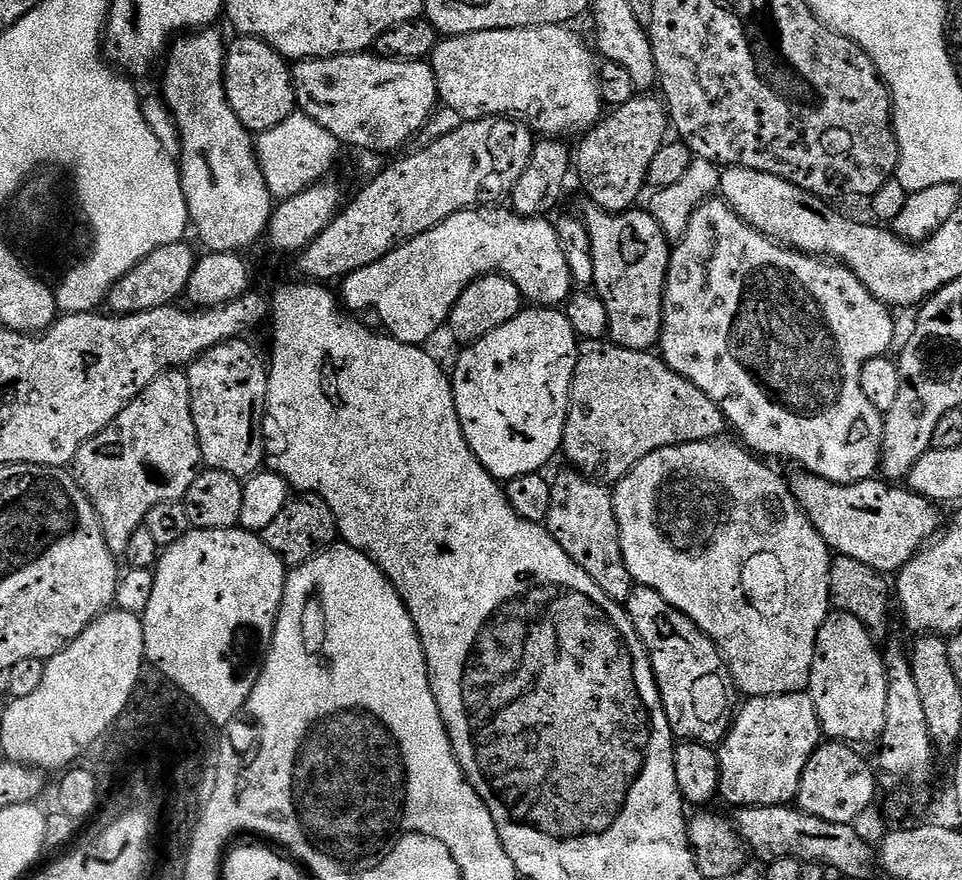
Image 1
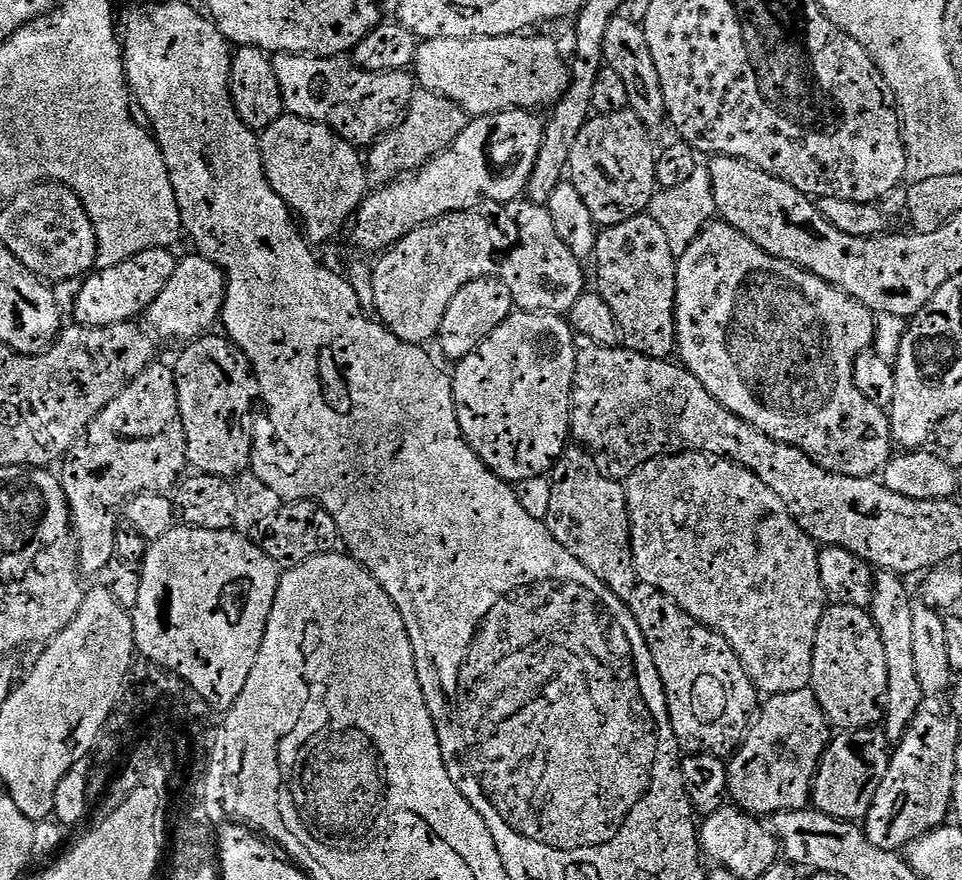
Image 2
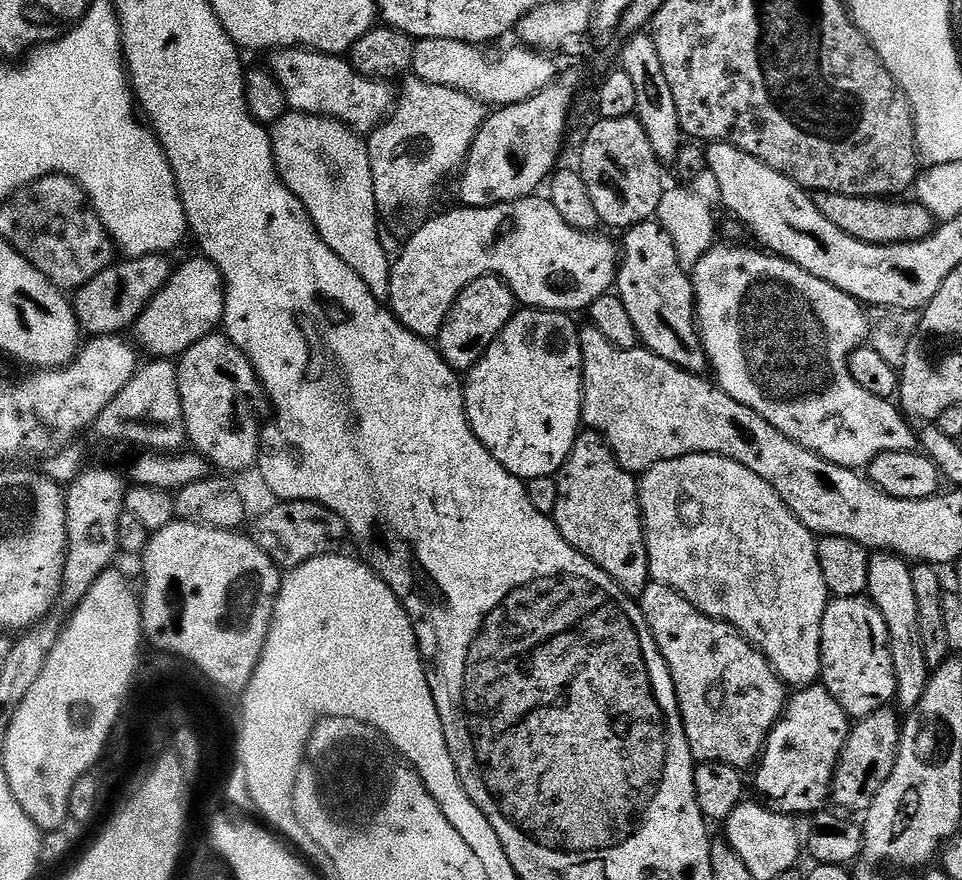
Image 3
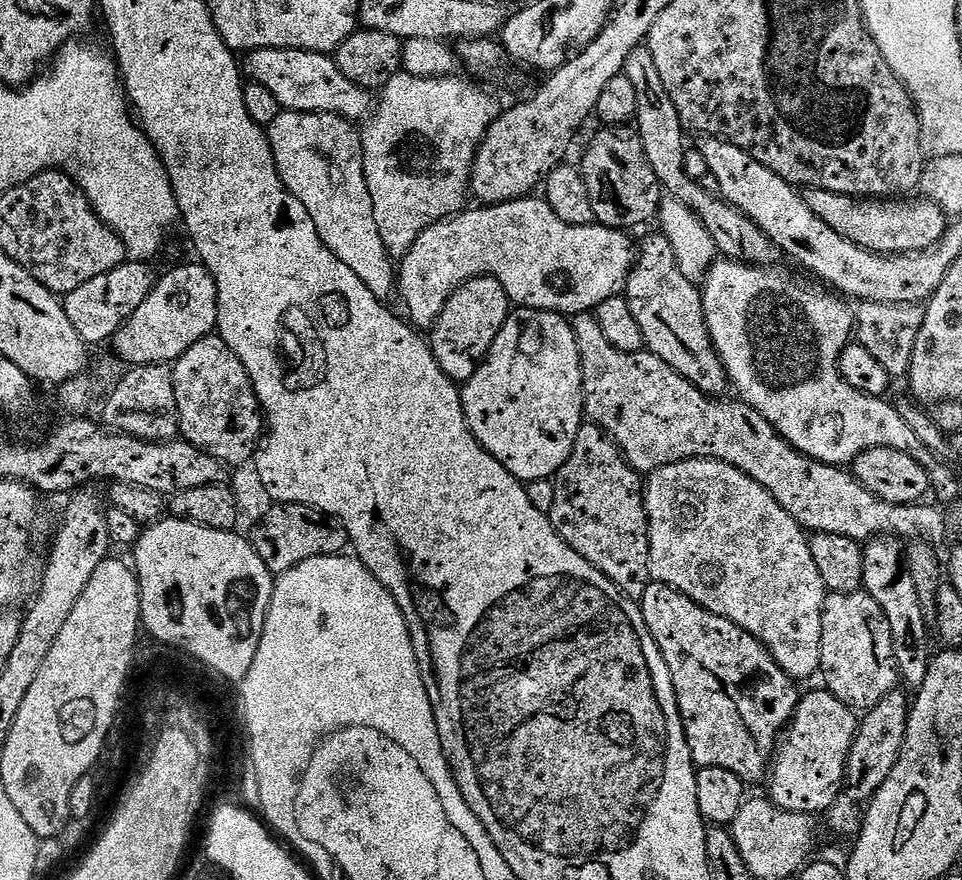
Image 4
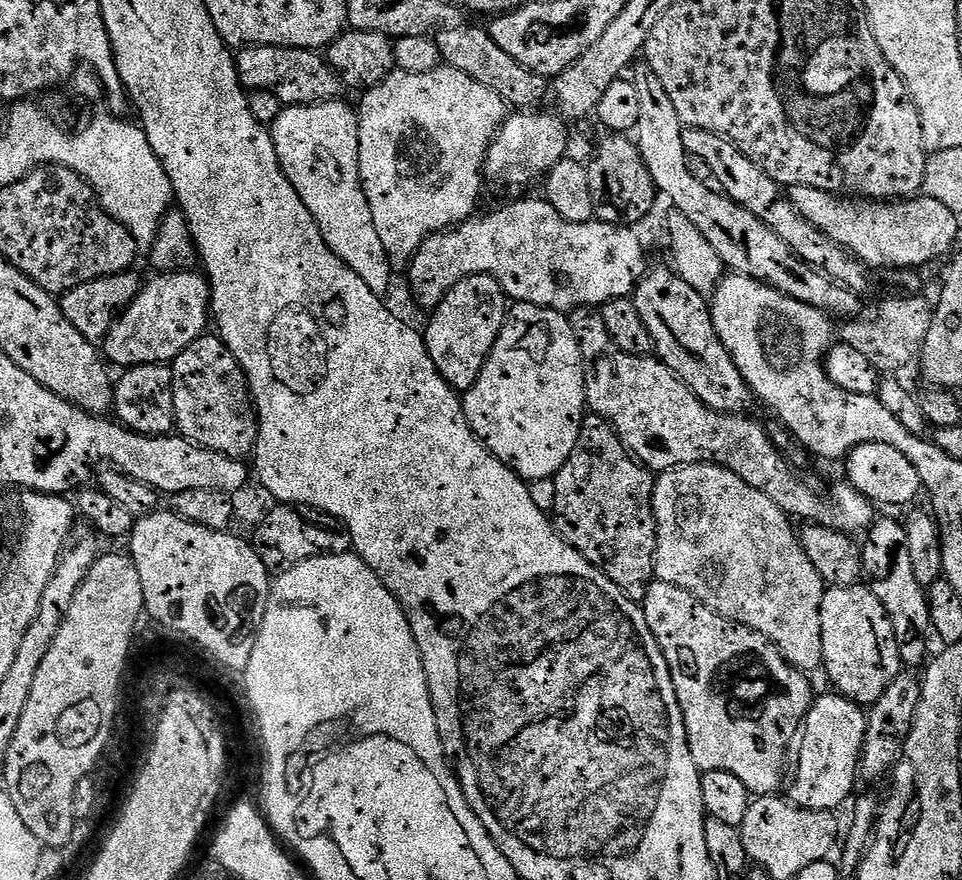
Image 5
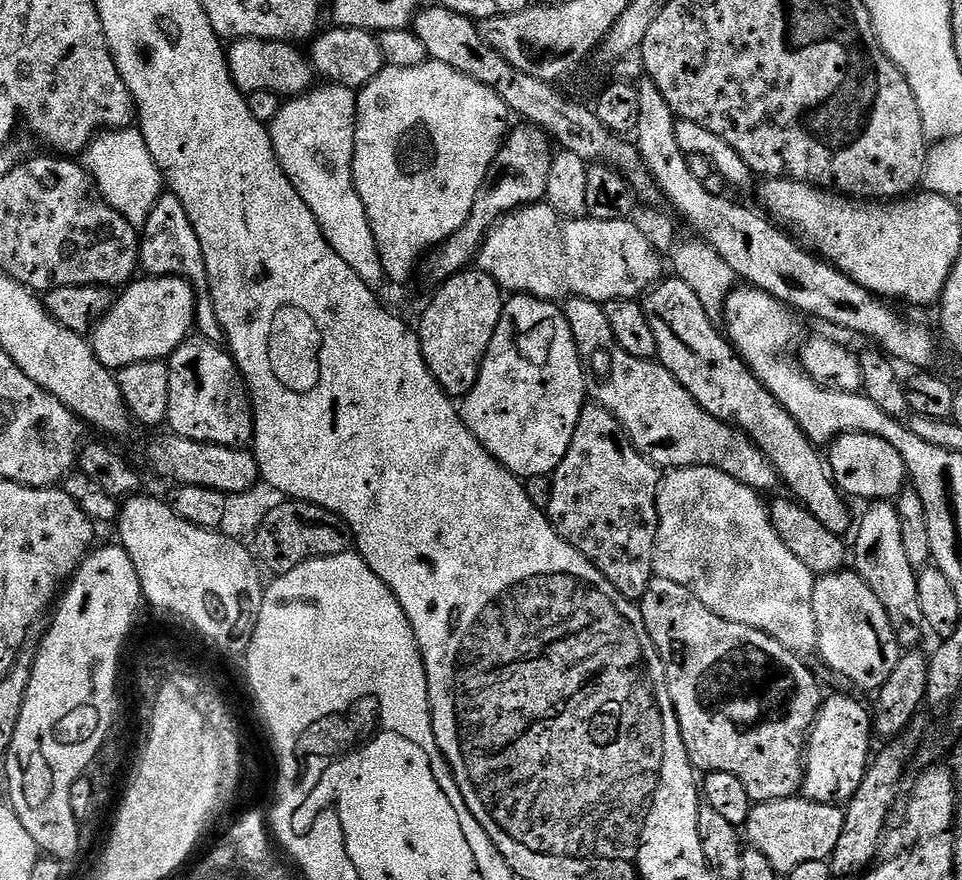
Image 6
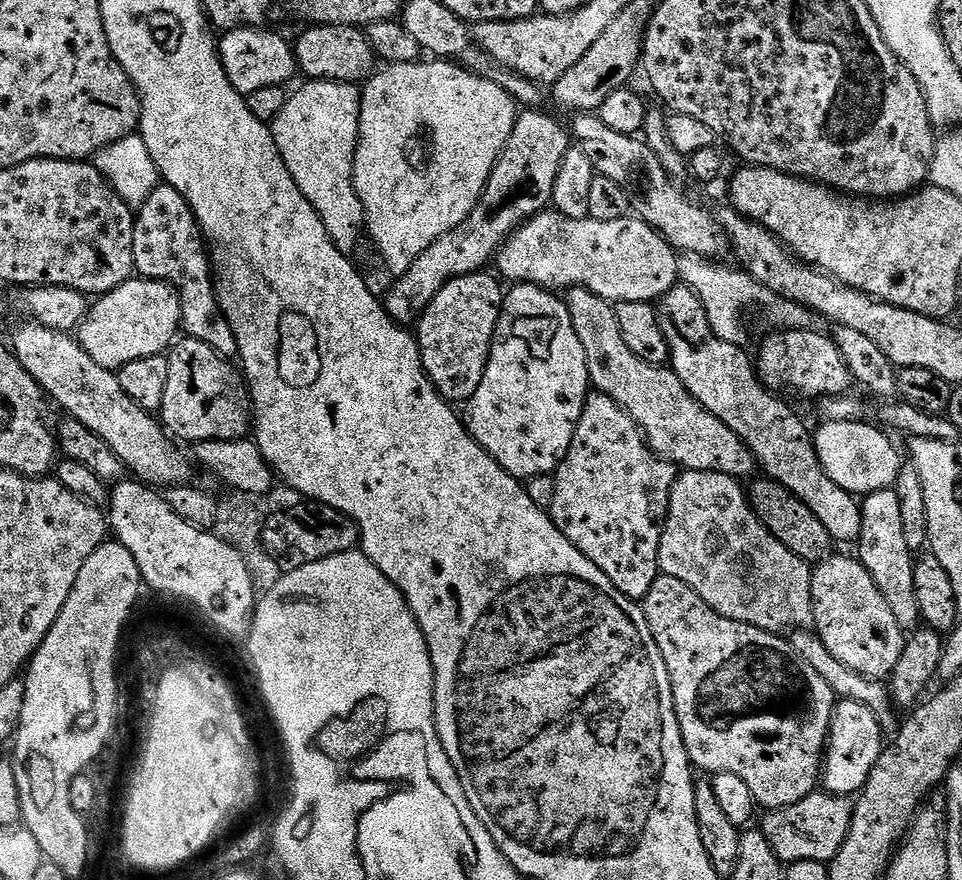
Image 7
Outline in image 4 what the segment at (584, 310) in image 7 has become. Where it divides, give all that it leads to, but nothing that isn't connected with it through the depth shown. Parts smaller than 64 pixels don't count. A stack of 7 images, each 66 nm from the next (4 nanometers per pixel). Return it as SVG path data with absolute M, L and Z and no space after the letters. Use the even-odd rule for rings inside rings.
M582 312L579 316L571 317L570 323L578 342L584 375L584 411L587 419L616 441L616 447L626 454L628 465L634 471L647 474L683 460L721 460L754 478L754 482L766 489L778 502L778 506L786 510L786 514L794 517L801 528L812 534L825 532L867 542L891 532L901 534L915 526L915 507L887 504L872 492L866 491L851 471L808 459L748 404L723 404L723 399L706 395L650 351L623 352L610 346L592 312Z

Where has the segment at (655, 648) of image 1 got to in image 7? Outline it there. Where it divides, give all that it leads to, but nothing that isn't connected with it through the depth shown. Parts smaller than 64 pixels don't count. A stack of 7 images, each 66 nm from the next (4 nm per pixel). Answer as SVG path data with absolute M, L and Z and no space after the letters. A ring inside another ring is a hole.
M663 574L657 576L654 586L650 586L650 590L644 595L642 607L647 635L654 647L662 654L662 658L666 662L666 670L670 674L672 697L676 703L676 717L682 734L682 742L693 765L699 771L701 768L704 771L701 773L704 774L725 772L742 778L742 782L746 782L746 786L750 786L750 794L756 799L757 805L764 810L794 806L794 802L802 802L802 798L817 791L818 781L822 776L822 757L828 743L828 727L832 721L832 709L838 703L838 697L830 690L830 686L826 686L826 682L822 682L822 678L818 678L818 674L814 674L814 670L810 670L810 666L806 666L797 659L791 651L785 648L784 652L784 648L779 642L781 639L777 635L720 616L704 602L698 593L690 590L690 586L686 586L686 582L678 582L678 578L670 578Z

